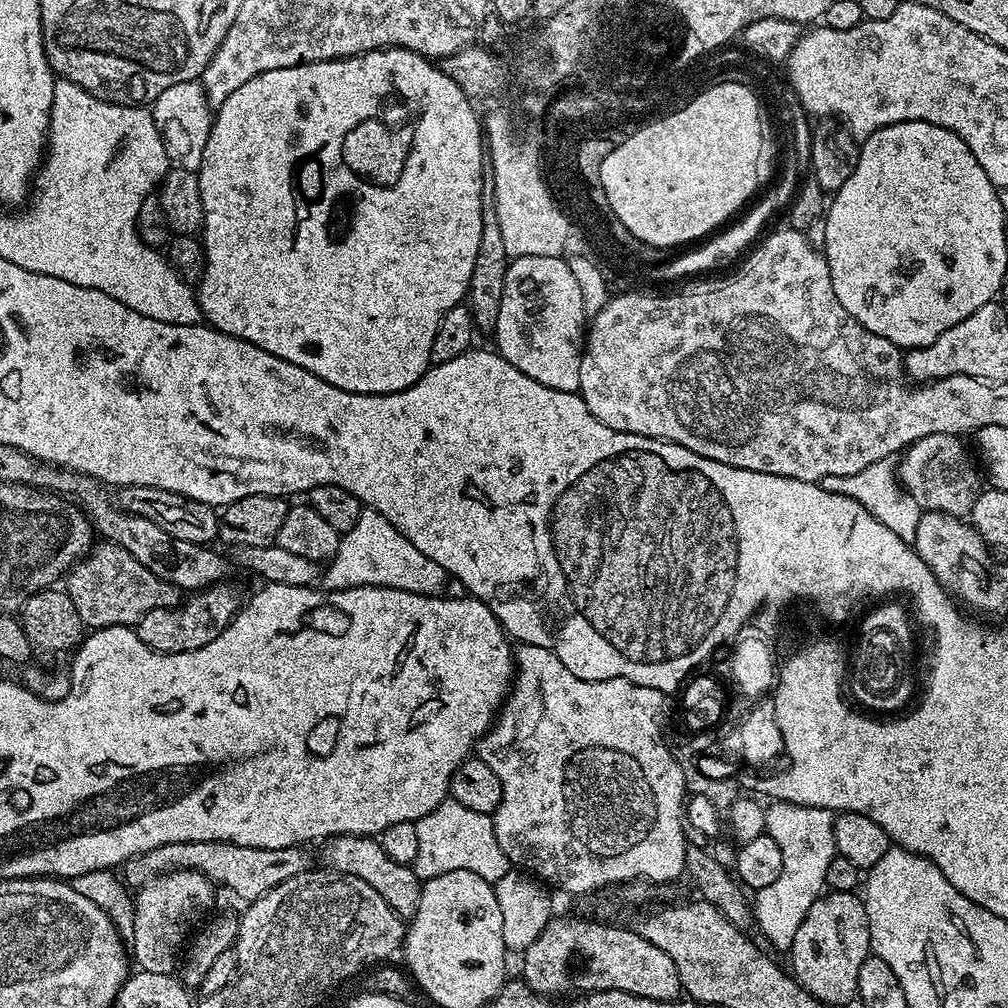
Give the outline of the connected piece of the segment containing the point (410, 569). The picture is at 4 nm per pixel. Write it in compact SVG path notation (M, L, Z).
M361 507L358 522L354 530L343 533L340 548L332 559L327 561L322 572L322 588L325 592L341 592L358 586L382 586L394 590L406 590L410 594L438 596L445 591L444 583L450 577L438 562L426 558L410 538L406 538L380 512L372 508Z

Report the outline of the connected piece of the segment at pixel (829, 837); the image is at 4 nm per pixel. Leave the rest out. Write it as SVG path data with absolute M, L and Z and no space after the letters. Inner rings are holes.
M771 801L764 812L765 833L777 843L782 855L782 871L779 876L794 876L796 884L804 884L804 880L808 880L812 896L819 897L826 886L826 869L836 855L833 836L835 815L828 808L802 807L784 801Z

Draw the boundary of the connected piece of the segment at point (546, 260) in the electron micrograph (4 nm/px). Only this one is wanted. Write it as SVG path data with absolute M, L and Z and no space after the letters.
M563 255L517 256L509 263L494 340L495 351L504 356L506 362L518 366L526 378L534 378L534 382L542 382L542 386L550 386L554 390L579 393L580 367L586 343L586 317L582 290L578 290L578 282L574 274L570 274L570 266Z

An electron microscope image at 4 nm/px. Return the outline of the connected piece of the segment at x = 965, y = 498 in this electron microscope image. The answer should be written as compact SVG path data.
M930 434L904 449L898 460L898 479L901 488L918 502L920 509L961 518L971 513L982 491L982 472L969 445L967 448L964 442L959 436Z

